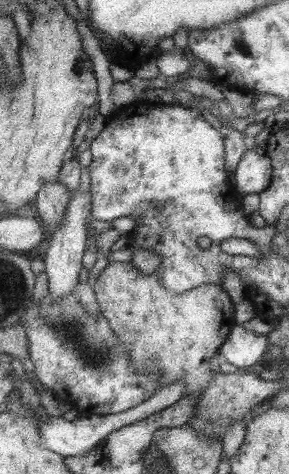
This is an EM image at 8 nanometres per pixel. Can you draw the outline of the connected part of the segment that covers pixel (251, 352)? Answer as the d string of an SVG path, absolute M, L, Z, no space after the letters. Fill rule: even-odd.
M234 324L225 342L217 349L226 369L252 368L262 360L262 354L269 344L266 335L257 334Z

